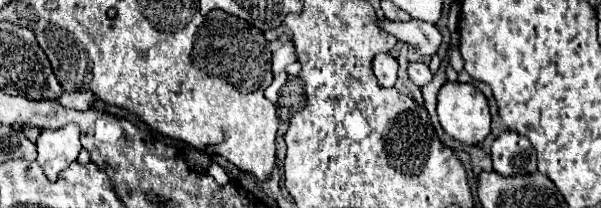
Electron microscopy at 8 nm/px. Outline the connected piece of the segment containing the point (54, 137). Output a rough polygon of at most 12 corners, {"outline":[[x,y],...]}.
{"outline":[[80,128],[44,130],[36,142],[38,166],[48,180],[72,164]]}

